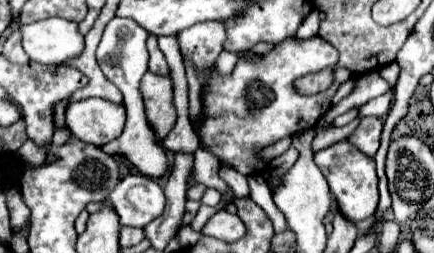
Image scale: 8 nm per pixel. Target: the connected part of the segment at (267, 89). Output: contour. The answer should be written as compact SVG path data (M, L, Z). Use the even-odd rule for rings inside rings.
M319 36L309 40L287 38L263 56L245 56L247 60L239 60L229 76L221 76L215 66L205 76L201 90L201 122L195 124L195 132L201 146L215 154L219 162L251 176L267 170L267 162L261 160L259 150L289 134L295 134L293 128L297 124L317 124L317 120L331 108L331 98L335 96L339 84L349 80L351 72L339 66L339 52ZM325 68L331 68L335 74L333 84L327 90L313 96L297 92L297 78L321 72Z

